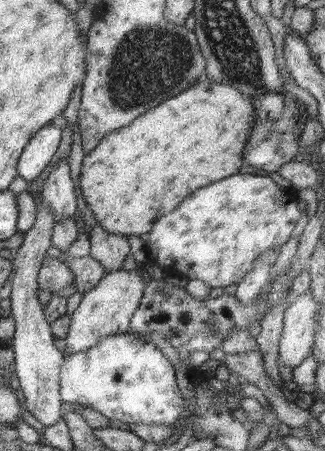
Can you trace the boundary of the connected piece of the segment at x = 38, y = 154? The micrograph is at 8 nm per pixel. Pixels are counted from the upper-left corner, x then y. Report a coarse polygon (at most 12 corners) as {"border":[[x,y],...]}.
{"border":[[58,121],[36,132],[20,154],[18,175],[36,180],[58,151]]}

